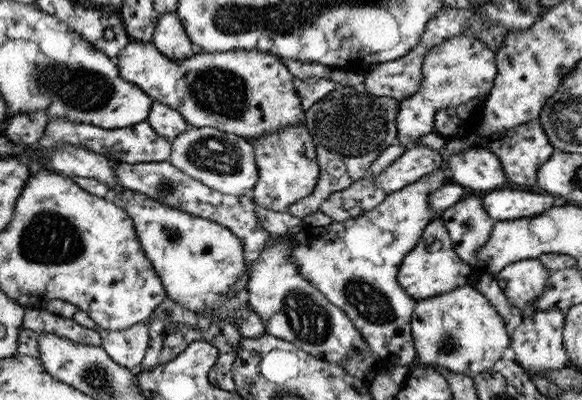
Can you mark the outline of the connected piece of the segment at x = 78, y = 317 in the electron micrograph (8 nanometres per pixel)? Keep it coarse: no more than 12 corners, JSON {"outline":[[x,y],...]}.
{"outline":[[76,309],[71,320],[99,333],[100,347],[113,362],[137,367],[148,345],[143,322],[105,330]]}

